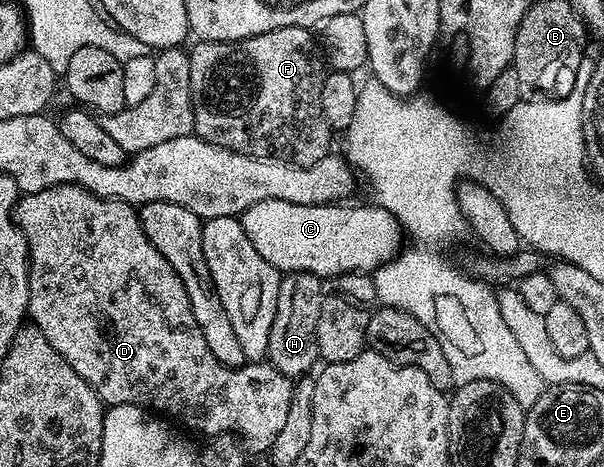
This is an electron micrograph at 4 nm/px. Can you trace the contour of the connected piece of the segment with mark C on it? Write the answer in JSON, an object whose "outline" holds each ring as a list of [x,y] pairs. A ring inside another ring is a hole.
{"outline":[[[271,198],[269,201],[259,201],[256,205],[251,205],[243,211],[239,220],[257,253],[260,253],[269,265],[277,268],[280,274],[309,272],[319,278],[328,279],[333,276],[373,273],[399,254],[405,241],[405,232],[395,215],[383,207],[374,203],[357,207],[347,206],[351,205],[295,205],[293,202]]]}

